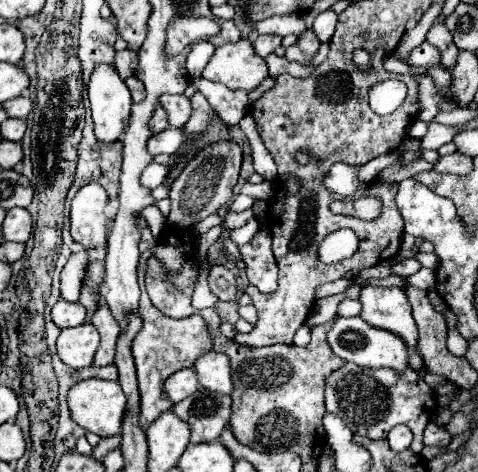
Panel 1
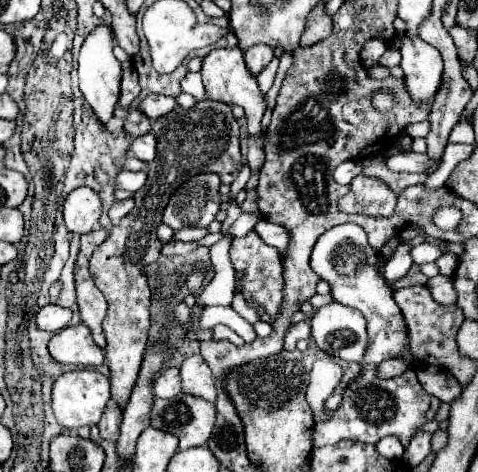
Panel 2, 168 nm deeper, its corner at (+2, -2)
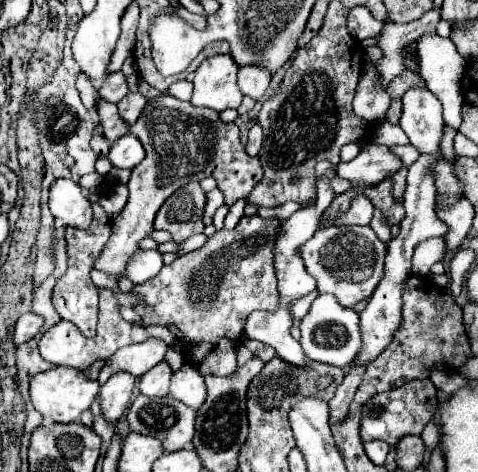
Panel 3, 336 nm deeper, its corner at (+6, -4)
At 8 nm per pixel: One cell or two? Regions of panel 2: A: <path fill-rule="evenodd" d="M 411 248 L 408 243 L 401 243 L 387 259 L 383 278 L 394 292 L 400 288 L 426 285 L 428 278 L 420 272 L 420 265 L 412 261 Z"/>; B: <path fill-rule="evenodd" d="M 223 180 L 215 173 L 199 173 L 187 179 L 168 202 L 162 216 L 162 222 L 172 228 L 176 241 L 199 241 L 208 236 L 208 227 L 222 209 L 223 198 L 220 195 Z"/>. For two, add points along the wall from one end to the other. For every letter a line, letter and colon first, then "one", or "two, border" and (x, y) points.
A: two, border (414, 262), (401, 277), (388, 284)
B: two, border (207, 228), (185, 226), (175, 231)

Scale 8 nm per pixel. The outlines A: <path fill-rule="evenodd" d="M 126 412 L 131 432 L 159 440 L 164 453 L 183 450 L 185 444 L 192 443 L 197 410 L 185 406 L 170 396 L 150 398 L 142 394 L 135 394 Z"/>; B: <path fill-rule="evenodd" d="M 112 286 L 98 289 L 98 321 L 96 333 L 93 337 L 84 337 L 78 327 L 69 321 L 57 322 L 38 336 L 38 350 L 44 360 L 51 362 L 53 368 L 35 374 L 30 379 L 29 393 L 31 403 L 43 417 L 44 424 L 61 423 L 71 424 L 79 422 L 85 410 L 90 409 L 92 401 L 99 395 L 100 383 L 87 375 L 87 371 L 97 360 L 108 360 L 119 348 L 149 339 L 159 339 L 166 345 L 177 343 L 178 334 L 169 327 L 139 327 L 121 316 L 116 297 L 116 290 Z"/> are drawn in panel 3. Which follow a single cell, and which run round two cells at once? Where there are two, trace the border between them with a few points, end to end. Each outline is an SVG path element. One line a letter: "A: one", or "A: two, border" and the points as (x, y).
A: one
B: two, border (54, 366), (66, 365), (85, 372)

